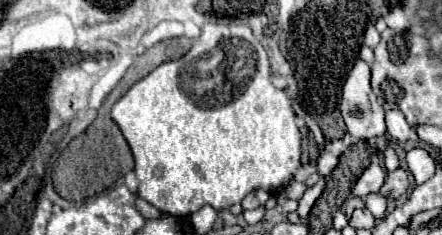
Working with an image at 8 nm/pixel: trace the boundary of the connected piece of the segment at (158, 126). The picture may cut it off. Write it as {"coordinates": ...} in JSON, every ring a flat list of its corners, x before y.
{"coordinates":[[208,22,202,28,200,38,196,40,196,44,190,48,190,52,178,60,170,60,160,64,156,70,152,70,146,78,142,78,140,82,136,82,114,106,112,106,112,120,120,126,122,134,126,136,134,160,136,160,136,176,140,180,138,186,138,194,148,200,150,204,154,204,160,212,168,212,176,218,186,218,194,212,198,212,202,206,210,204,216,210,224,210,230,208,236,202,242,202,242,198,246,194,250,194,252,190,268,190,268,192,278,192,288,180,292,180,300,168,300,154,302,154,302,134,296,126,296,112,292,108,292,100,284,90,278,90,272,86,270,82,270,60,268,54,264,50,264,46,258,42,258,38,254,36,254,32,250,30,250,26,246,24,214,24]]}

